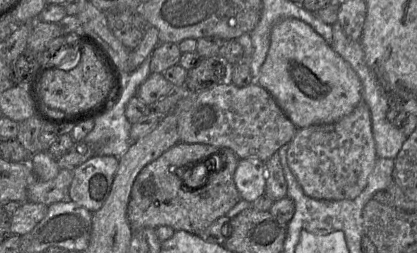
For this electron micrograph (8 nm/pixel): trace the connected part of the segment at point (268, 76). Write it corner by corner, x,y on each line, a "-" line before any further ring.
294,18
283,19
273,27
270,47
256,83
269,92
297,129
334,123
350,114
362,101
362,84
350,64
311,26

